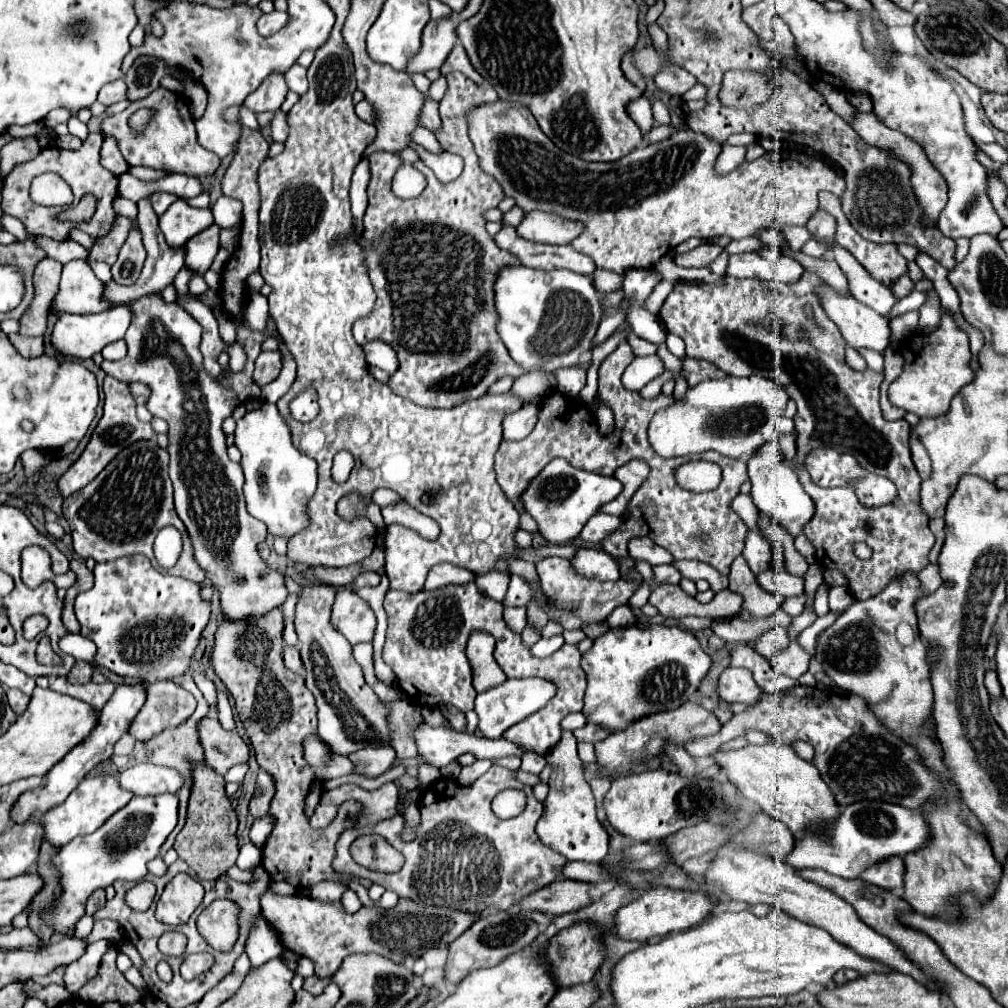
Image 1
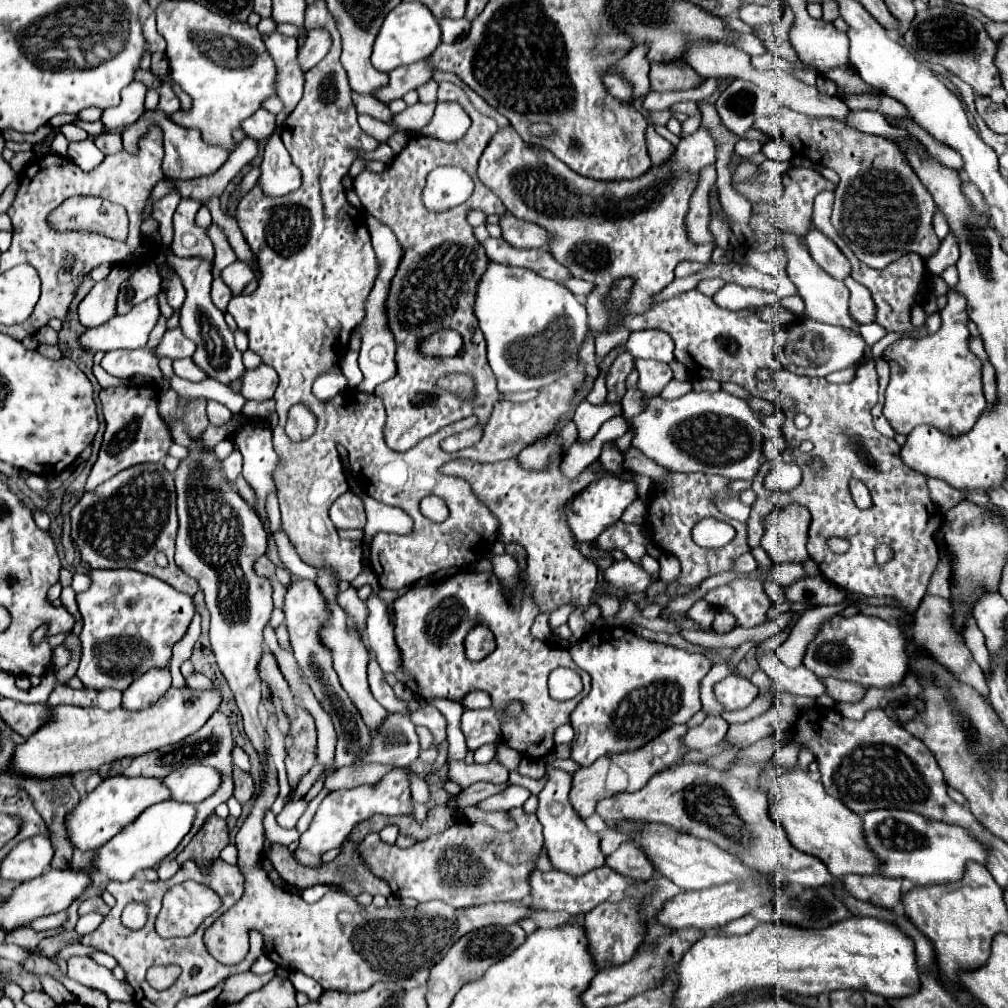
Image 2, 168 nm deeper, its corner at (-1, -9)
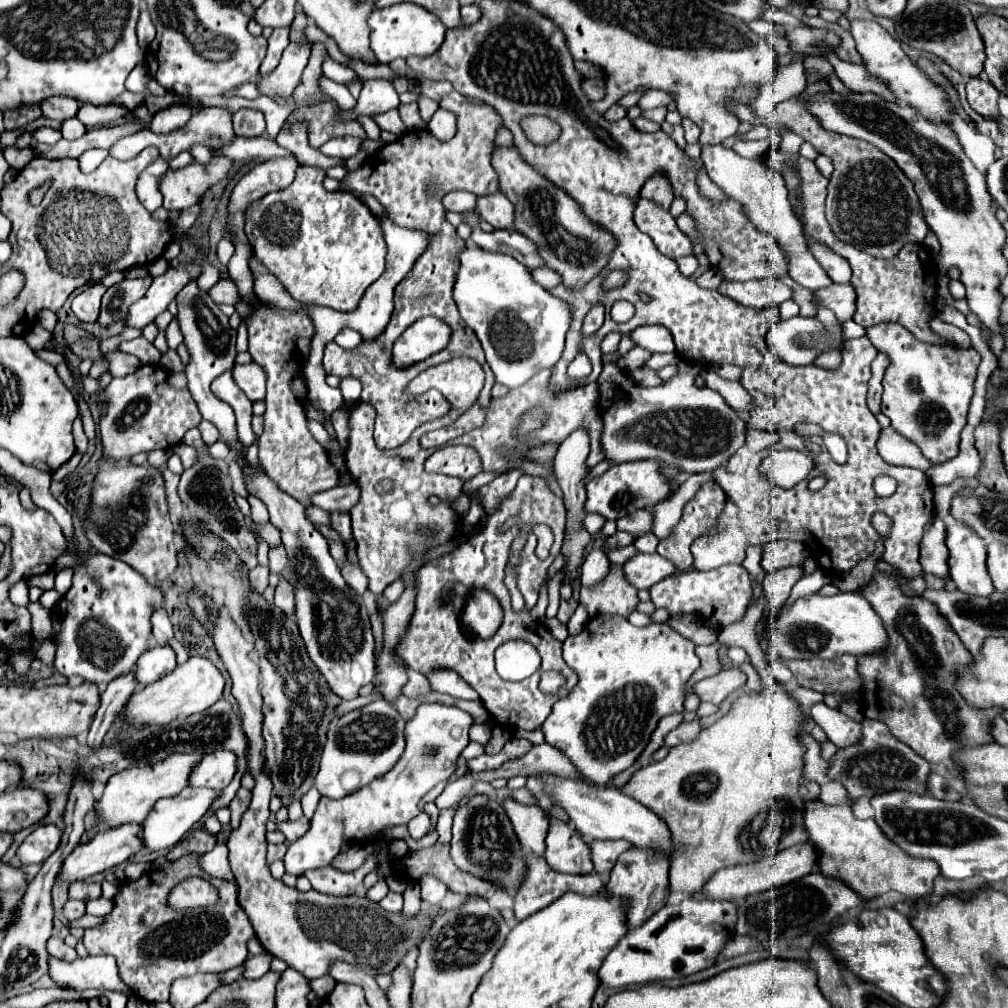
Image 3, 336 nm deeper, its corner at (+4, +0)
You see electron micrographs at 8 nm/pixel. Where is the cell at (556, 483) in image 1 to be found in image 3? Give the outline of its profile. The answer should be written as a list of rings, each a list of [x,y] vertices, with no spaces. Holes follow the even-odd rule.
[[[635,460],[635,462],[623,462],[611,466],[601,476],[593,478],[587,484],[587,500],[585,500],[585,512],[587,514],[599,514],[605,520],[619,520],[639,508],[655,506],[657,502],[669,498],[673,492],[673,486],[659,474],[659,462],[657,460]]]

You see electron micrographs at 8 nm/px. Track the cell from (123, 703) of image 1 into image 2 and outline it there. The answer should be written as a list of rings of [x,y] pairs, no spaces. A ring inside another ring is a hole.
[[[154,667],[148,673],[144,673],[140,679],[136,679],[136,683],[132,683],[126,691],[124,691],[124,699],[122,699],[122,707],[130,709],[130,711],[138,711],[144,707],[150,707],[152,703],[156,703],[156,699],[160,699],[160,695],[166,693],[166,689],[172,685],[172,675],[168,667]]]

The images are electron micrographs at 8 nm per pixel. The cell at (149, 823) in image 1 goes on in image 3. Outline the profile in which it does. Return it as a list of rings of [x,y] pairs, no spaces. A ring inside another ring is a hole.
[[[187,788],[177,796],[171,798],[161,798],[159,802],[155,802],[155,810],[151,810],[151,814],[143,820],[141,824],[141,842],[143,842],[143,850],[147,852],[159,852],[159,850],[167,850],[173,848],[191,828],[193,824],[197,824],[205,812],[209,810],[211,802],[219,796],[219,790],[205,790],[205,788]]]

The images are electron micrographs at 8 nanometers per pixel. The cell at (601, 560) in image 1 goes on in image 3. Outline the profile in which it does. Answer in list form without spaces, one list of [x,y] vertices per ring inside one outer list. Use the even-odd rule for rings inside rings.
[[[637,552],[627,564],[621,566],[621,570],[623,570],[627,582],[631,582],[639,590],[651,588],[665,576],[671,576],[677,572],[677,568],[669,560],[659,556],[657,552],[655,554]]]

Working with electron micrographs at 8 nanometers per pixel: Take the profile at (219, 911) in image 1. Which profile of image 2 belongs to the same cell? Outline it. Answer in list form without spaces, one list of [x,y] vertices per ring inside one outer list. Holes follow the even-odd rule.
[[[270,765],[260,767],[260,791],[254,801],[254,807],[250,815],[246,817],[244,825],[240,827],[236,835],[236,849],[238,849],[238,867],[244,873],[244,895],[242,899],[226,913],[222,915],[208,931],[206,931],[206,947],[212,951],[214,959],[220,959],[224,965],[232,965],[244,959],[248,953],[248,931],[256,929],[264,937],[264,947],[268,947],[268,959],[272,959],[276,965],[288,969],[288,971],[300,971],[312,979],[316,979],[326,991],[366,991],[378,981],[402,981],[412,977],[418,969],[430,969],[434,967],[452,943],[466,935],[468,931],[476,931],[486,925],[510,925],[518,923],[524,917],[530,917],[532,911],[528,911],[528,905],[524,903],[488,903],[480,907],[464,907],[456,909],[442,901],[430,901],[420,903],[414,909],[402,909],[402,907],[360,907],[352,895],[346,891],[328,891],[318,903],[306,903],[298,893],[284,891],[282,887],[274,885],[266,871],[262,869],[264,859],[264,825],[262,819],[266,811],[272,809],[272,803],[278,797],[278,777],[276,769]]]

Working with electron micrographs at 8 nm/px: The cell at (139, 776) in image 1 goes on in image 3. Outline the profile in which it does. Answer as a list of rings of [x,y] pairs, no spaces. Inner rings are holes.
[[[215,750],[201,758],[199,766],[191,770],[189,786],[203,786],[213,790],[223,790],[235,774],[235,754],[229,750]]]

